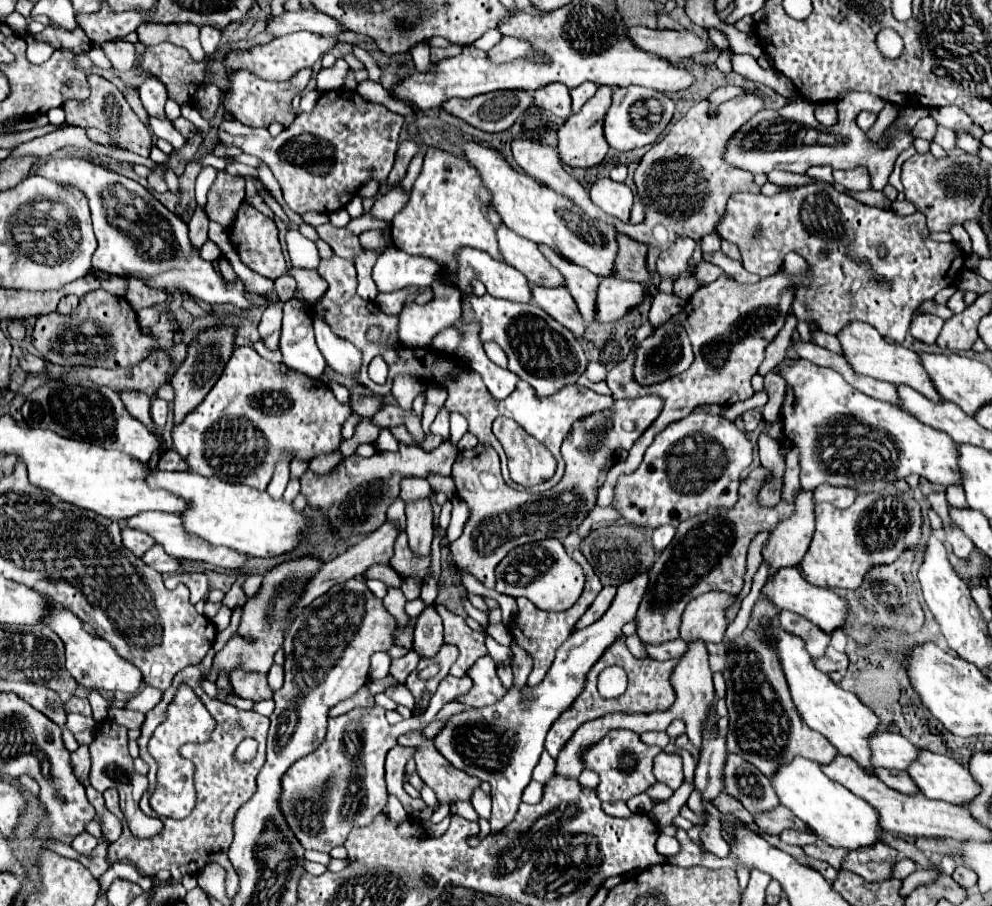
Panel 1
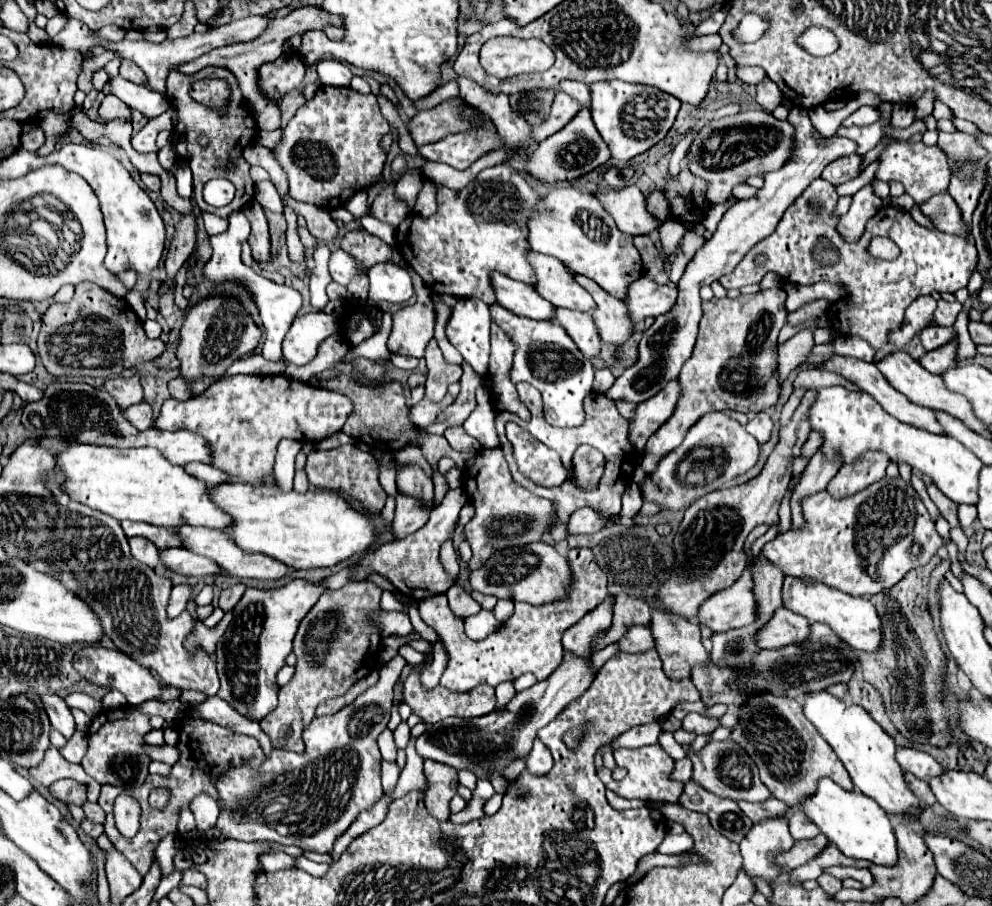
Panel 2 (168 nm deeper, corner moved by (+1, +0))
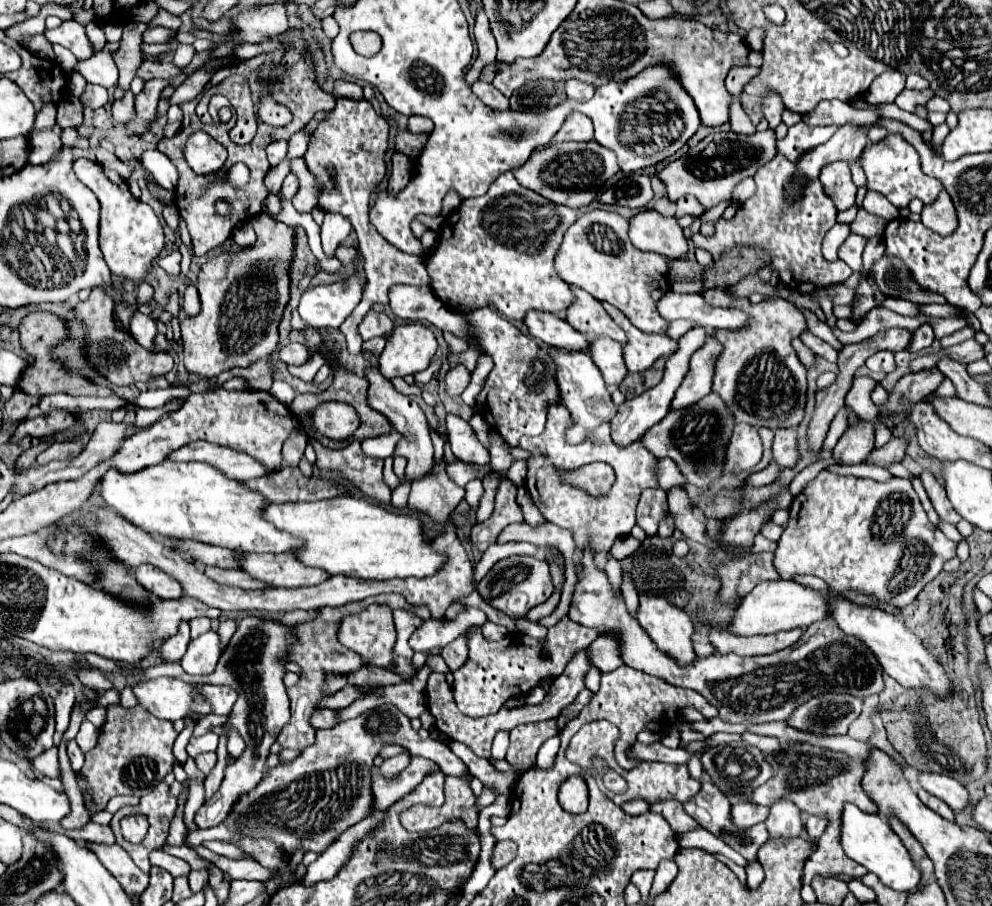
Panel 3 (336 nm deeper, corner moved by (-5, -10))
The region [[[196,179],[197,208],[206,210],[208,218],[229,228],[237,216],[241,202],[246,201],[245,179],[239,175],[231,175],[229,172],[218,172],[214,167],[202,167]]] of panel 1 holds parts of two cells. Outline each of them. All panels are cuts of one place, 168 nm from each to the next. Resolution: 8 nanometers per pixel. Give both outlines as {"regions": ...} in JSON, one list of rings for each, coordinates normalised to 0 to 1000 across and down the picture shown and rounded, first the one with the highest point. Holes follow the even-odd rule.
{"regions":[[[[204,184],[201,195],[198,198],[198,223],[199,230],[208,232],[208,216],[211,208],[217,201],[220,189],[216,184]]],[[[220,190],[208,216],[208,234],[212,243],[231,252],[239,238],[243,223],[248,222],[247,198],[231,190]]]]}

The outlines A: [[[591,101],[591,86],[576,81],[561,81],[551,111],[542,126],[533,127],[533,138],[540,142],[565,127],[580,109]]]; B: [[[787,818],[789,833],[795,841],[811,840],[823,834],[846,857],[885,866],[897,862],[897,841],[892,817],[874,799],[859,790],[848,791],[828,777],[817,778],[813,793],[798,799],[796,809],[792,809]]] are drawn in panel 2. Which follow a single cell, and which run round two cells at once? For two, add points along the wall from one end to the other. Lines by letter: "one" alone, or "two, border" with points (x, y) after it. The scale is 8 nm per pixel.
A: two, border (558, 89), (571, 96), (582, 106)
B: two, border (796, 809), (809, 820), (820, 833)

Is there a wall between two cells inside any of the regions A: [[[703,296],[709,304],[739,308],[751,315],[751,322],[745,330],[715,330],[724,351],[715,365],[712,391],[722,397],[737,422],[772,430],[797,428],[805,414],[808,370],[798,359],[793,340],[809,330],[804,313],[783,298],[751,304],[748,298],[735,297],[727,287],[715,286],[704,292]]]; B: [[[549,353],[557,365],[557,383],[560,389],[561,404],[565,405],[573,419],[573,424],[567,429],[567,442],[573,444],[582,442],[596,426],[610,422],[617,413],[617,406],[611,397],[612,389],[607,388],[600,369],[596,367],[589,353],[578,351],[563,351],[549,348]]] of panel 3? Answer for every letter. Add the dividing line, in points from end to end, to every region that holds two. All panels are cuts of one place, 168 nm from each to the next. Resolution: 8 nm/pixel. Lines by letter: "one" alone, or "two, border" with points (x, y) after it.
A: one
B: one

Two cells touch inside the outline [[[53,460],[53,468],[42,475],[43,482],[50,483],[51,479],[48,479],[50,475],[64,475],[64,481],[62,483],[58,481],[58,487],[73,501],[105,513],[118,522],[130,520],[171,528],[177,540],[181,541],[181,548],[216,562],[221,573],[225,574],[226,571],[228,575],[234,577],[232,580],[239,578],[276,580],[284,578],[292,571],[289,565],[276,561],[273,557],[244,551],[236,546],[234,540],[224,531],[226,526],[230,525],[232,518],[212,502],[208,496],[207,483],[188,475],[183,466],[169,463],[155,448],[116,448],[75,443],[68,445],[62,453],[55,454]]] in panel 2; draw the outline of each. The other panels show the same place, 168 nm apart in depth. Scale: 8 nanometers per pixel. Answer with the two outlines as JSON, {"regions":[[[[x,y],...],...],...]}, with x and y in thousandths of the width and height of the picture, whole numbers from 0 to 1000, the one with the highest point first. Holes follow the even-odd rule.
{"regions":[[[[76,489],[69,491],[63,500],[55,501],[53,508],[53,517],[42,524],[43,532],[50,533],[50,524],[65,524],[65,531],[58,531],[63,543],[68,544],[74,553],[106,566],[119,576],[131,574],[172,584],[189,578],[226,585],[234,575],[229,566],[214,554],[207,531],[190,524],[184,514],[170,511],[156,494],[117,494]]],[[[189,578],[178,579],[178,582],[173,585],[178,596],[182,597],[182,605],[218,620],[223,628],[223,632],[227,634],[228,630],[230,635],[236,637],[234,640],[241,638],[278,640],[284,637],[286,638],[286,636],[294,630],[291,624],[278,619],[275,615],[270,615],[270,613],[266,613],[265,610],[242,606],[226,585]]]]}

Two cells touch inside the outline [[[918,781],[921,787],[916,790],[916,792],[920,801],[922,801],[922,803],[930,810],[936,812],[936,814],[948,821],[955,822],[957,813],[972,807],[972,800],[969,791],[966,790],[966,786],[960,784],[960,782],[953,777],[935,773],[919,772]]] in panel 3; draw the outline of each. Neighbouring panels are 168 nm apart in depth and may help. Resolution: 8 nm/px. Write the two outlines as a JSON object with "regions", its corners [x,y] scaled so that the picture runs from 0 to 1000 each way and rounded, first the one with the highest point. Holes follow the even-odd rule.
{"regions":[[[[926,852],[925,862],[928,870],[955,886],[963,898],[980,891],[980,883],[974,868],[965,860],[943,853]]],[[[928,869],[923,872],[923,874],[927,884],[929,884],[929,886],[931,886],[931,889],[933,889],[938,894],[944,896],[944,898],[956,906],[964,906],[964,898],[962,894],[955,889],[955,886],[952,886],[952,884],[946,882],[946,880],[943,880],[942,877],[939,877],[939,875],[935,875],[935,873],[932,873]]]]}

